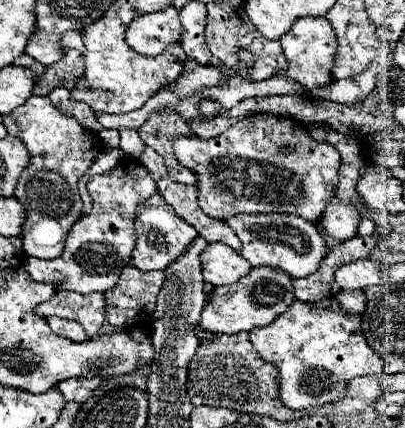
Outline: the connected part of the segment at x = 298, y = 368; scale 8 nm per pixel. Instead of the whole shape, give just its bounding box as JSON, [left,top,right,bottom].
[251,297,383,409]

